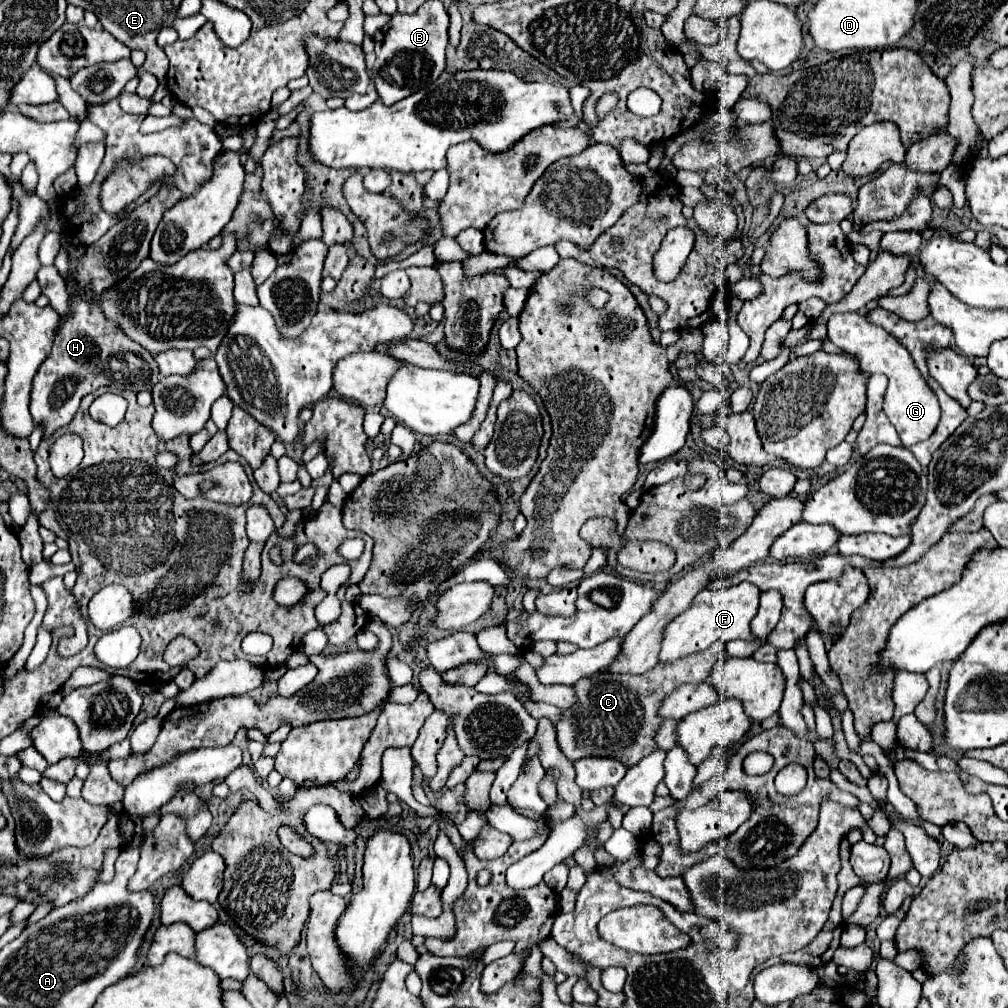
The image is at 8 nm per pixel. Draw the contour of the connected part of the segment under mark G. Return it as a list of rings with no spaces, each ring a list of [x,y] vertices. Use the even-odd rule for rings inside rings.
[[[857,312],[831,314],[831,320],[827,322],[827,336],[843,352],[857,356],[865,374],[885,374],[889,378],[883,410],[889,422],[895,426],[901,442],[905,446],[913,446],[917,442],[927,440],[927,436],[931,436],[931,432],[939,424],[939,402],[935,400],[935,394],[931,392],[931,388],[927,388],[927,382],[915,368],[911,354],[889,332],[885,332],[877,324],[871,324],[865,316]]]

